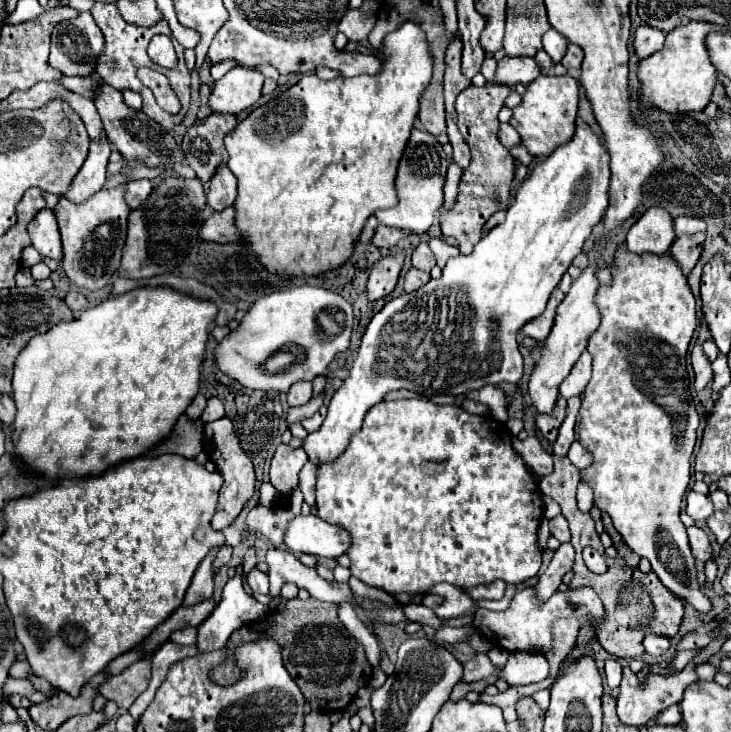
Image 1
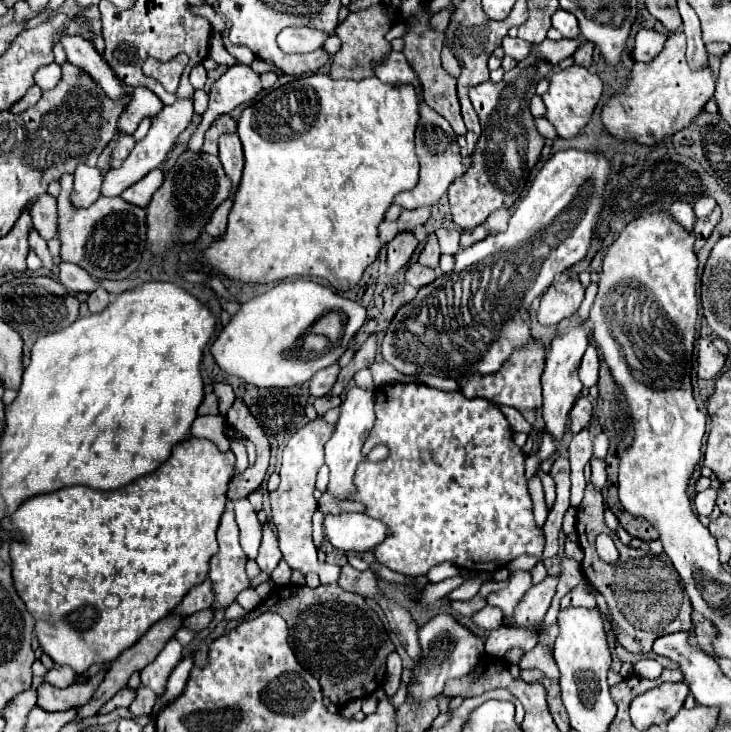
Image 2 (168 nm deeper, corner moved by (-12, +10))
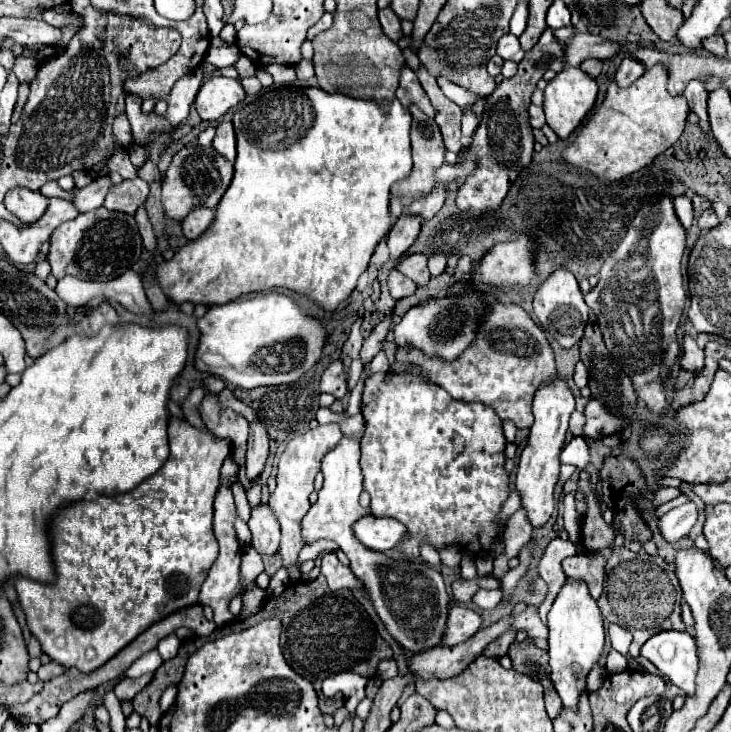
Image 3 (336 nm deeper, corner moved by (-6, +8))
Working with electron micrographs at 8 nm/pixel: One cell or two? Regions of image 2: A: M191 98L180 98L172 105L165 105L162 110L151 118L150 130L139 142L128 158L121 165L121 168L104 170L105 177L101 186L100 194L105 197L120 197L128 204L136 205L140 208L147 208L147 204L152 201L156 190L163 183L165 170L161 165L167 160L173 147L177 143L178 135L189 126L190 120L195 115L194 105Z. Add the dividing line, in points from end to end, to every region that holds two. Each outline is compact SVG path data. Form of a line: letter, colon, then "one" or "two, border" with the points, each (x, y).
A: two, border (160, 167), (150, 170), (135, 183), (132, 183), (120, 196)

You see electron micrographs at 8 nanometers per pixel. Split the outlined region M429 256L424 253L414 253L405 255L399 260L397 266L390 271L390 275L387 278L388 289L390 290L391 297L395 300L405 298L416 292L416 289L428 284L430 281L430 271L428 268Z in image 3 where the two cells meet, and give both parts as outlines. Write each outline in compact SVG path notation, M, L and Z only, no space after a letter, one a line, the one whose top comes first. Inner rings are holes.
M414 253L405 255L397 263L397 269L414 282L418 283L418 287L428 284L430 281L430 271L428 268L429 256L424 253Z
M394 267L389 274L387 278L388 289L391 297L395 300L410 296L419 288L418 283L399 272L397 267Z

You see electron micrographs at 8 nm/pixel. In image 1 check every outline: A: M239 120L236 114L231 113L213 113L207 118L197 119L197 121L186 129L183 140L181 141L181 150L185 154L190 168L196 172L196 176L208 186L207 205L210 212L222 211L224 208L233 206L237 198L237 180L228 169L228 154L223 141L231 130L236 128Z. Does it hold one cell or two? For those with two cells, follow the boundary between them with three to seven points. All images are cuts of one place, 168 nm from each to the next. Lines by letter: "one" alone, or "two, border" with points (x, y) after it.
A: two, border (226, 165), (223, 164), (205, 184)

